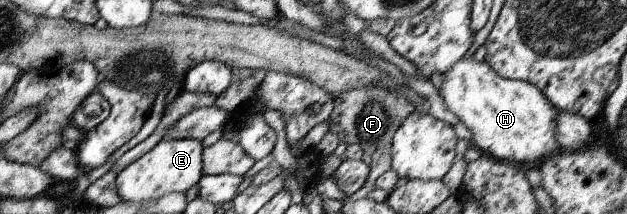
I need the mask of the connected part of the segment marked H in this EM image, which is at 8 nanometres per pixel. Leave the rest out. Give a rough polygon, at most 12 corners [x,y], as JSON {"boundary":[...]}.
{"boundary":[[463,55],[440,96],[471,146],[519,165],[561,150],[559,111]]}

